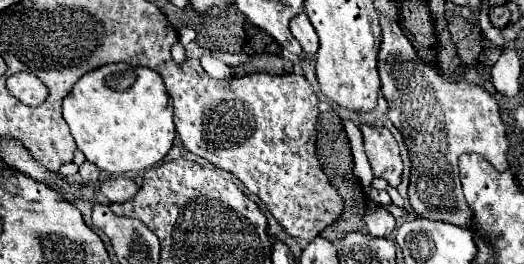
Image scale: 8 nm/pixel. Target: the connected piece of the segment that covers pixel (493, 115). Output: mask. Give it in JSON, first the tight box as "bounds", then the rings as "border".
{"bounds":[378,16,508,234],"border":[[[382,16],[380,26],[382,46],[378,54],[378,72],[388,102],[388,118],[402,132],[412,160],[408,188],[410,206],[420,218],[444,220],[476,234],[476,228],[472,226],[472,210],[468,210],[462,194],[458,156],[462,152],[478,152],[498,172],[508,168],[506,124],[500,116],[500,108],[486,90],[472,82],[444,80],[416,54],[396,20]]]}

